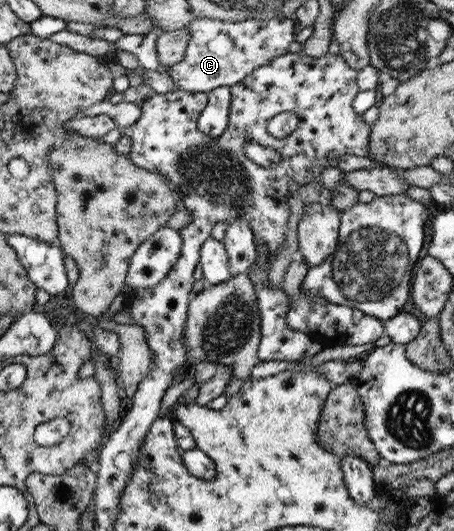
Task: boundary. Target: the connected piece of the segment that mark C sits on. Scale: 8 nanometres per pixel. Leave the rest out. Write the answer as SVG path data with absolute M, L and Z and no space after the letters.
M274 17L268 21L220 21L210 18L196 19L186 30L191 30L184 58L170 66L169 74L181 90L210 93L220 86L232 87L252 74L259 66L270 64L275 58L288 53L299 30L294 17Z

